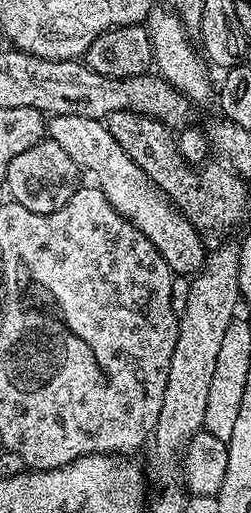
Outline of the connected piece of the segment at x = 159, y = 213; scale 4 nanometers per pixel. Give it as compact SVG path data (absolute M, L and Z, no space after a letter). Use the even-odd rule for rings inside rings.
M56 114L47 118L46 137L60 145L69 158L84 171L89 170L107 202L121 216L125 216L161 252L165 264L169 264L172 275L194 276L207 261L208 247L203 247L200 231L168 198L164 197L142 172L121 144L114 140L102 119Z

